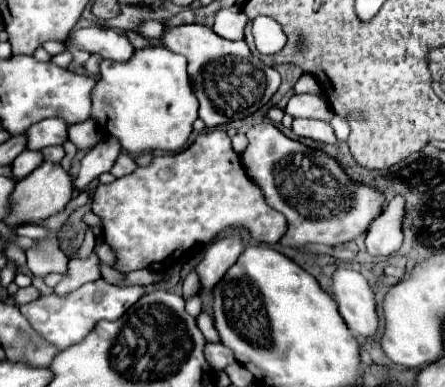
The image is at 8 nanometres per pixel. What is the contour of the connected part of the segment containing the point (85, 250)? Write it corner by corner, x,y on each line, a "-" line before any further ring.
89,227
85,233
84,241
77,251
77,253
79,253
78,258
80,259
87,258
93,251
95,243
96,243
96,237
92,232
91,228

